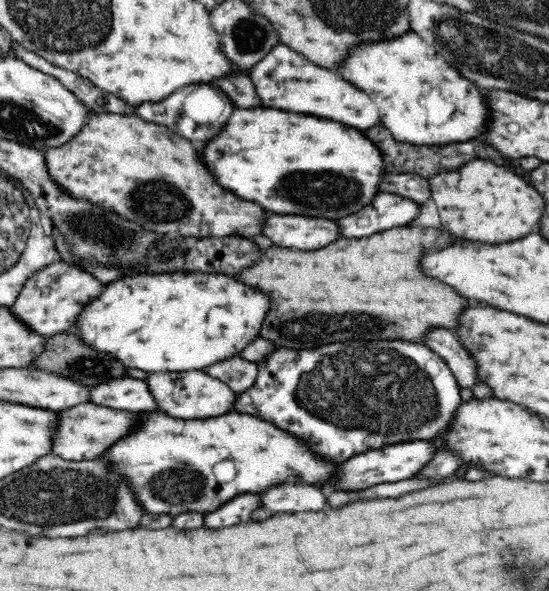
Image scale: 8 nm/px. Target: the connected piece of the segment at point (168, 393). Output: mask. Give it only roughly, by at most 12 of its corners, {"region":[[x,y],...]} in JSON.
{"region":[[206,371],[150,377],[178,419],[236,413],[238,393]]}

